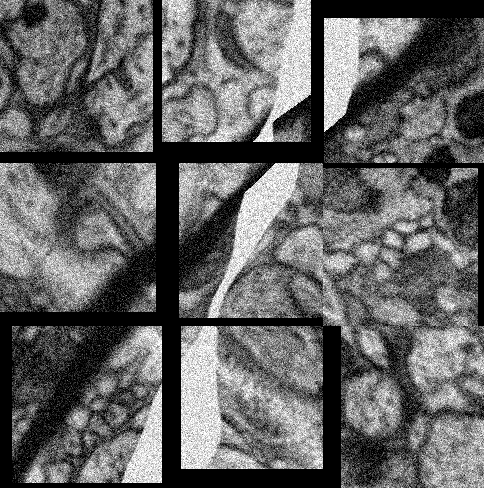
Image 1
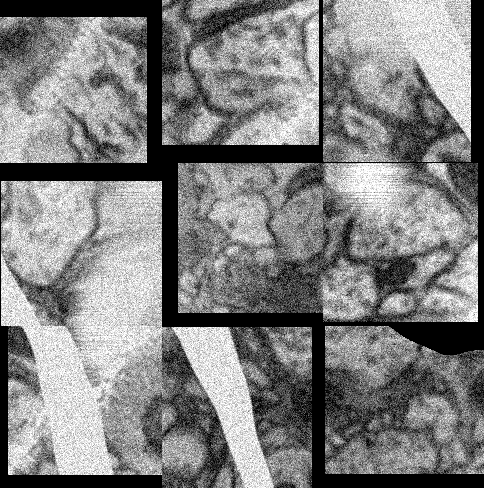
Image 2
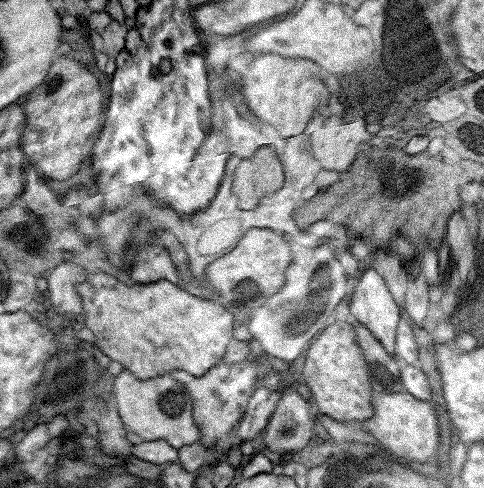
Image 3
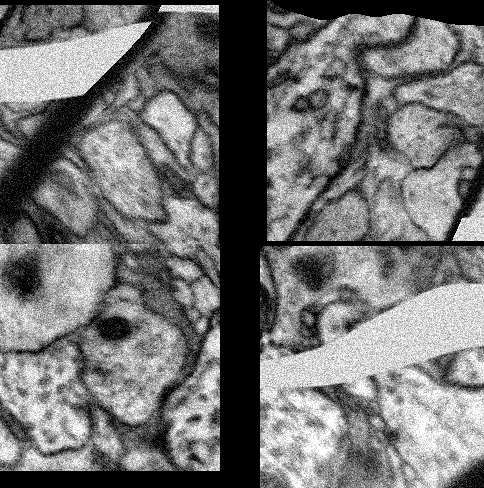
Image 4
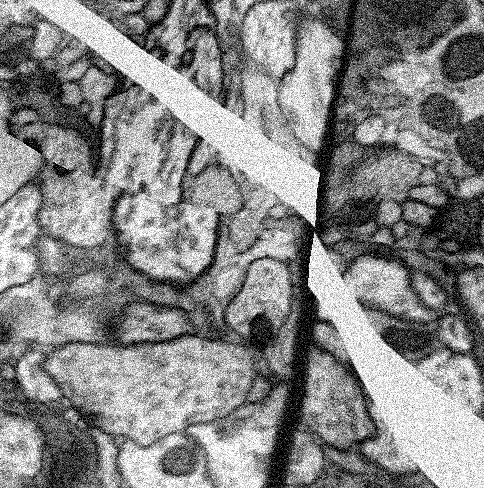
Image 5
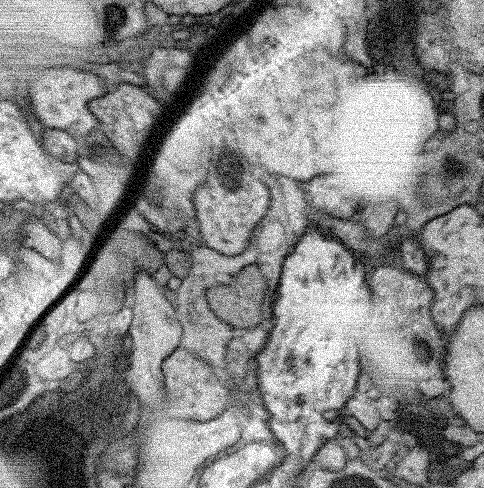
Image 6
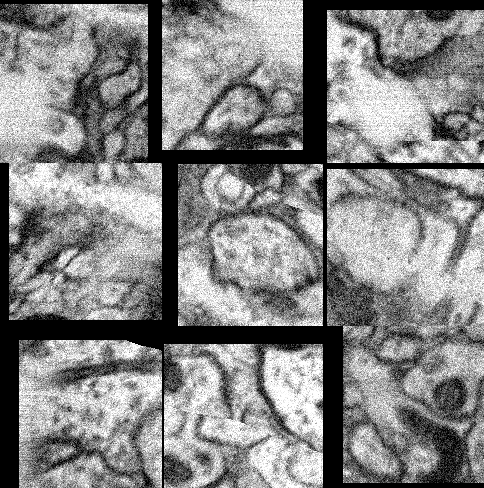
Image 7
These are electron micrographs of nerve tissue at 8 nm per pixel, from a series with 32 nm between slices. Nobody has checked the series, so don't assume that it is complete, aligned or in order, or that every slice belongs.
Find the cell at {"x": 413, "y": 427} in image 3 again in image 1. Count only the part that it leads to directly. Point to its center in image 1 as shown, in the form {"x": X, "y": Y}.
{"x": 378, "y": 406}

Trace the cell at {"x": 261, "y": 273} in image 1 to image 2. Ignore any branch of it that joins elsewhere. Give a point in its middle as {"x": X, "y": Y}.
{"x": 407, "y": 222}

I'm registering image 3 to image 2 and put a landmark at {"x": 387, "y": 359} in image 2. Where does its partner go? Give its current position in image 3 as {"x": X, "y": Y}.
{"x": 28, "y": 336}

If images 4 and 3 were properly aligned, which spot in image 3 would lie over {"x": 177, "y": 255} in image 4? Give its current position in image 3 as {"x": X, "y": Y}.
{"x": 97, "y": 10}

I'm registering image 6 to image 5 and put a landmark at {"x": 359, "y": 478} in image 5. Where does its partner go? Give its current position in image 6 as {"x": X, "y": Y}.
{"x": 106, "y": 62}

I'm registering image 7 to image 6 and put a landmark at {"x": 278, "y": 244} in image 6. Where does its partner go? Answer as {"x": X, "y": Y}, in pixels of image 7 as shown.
{"x": 248, "y": 384}

